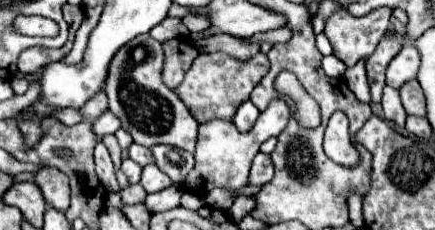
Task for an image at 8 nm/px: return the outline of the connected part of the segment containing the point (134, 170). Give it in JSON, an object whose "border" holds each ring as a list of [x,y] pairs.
{"border":[[[127,157],[127,159],[123,159],[121,171],[127,175],[129,183],[139,183],[139,179],[141,179],[141,167],[139,167],[135,161],[131,161],[129,157]]]}

